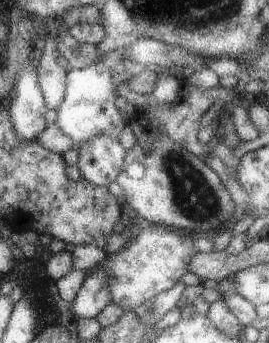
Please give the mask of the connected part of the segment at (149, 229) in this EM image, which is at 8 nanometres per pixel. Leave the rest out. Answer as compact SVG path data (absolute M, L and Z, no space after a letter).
M150 224L138 228L128 244L112 254L106 254L97 265L107 272L107 287L111 302L124 311L130 311L141 302L180 283L180 276L187 270L187 260L197 251L193 246L195 236L178 234L175 229Z

